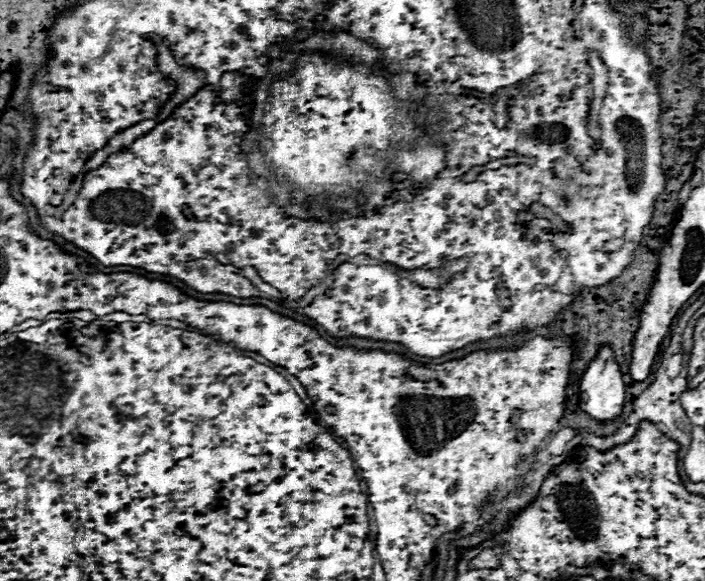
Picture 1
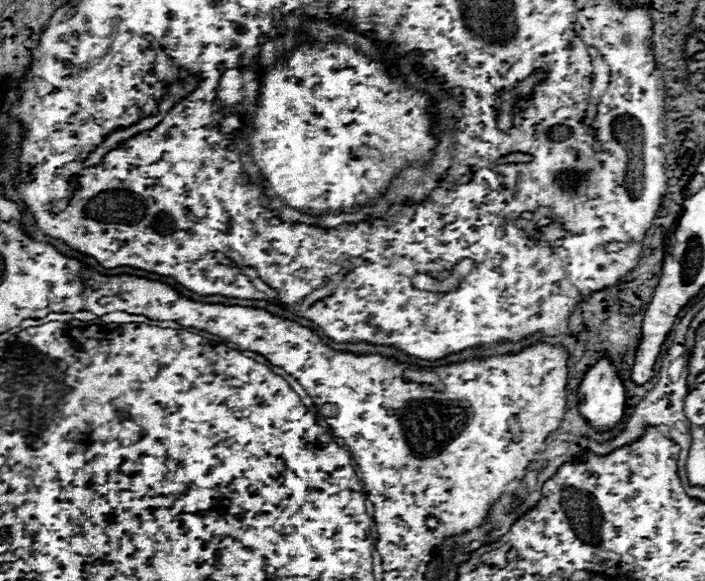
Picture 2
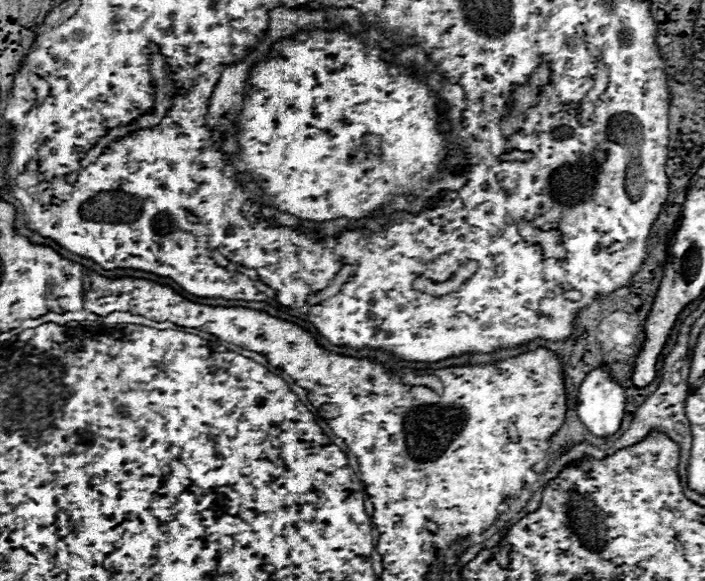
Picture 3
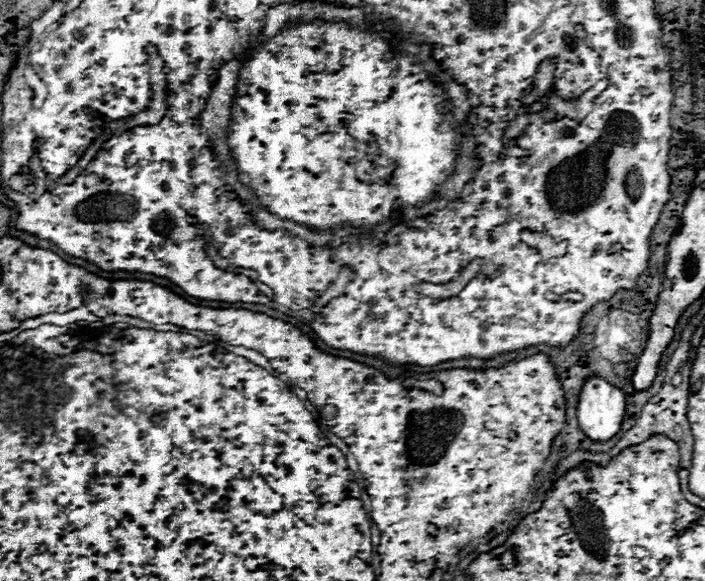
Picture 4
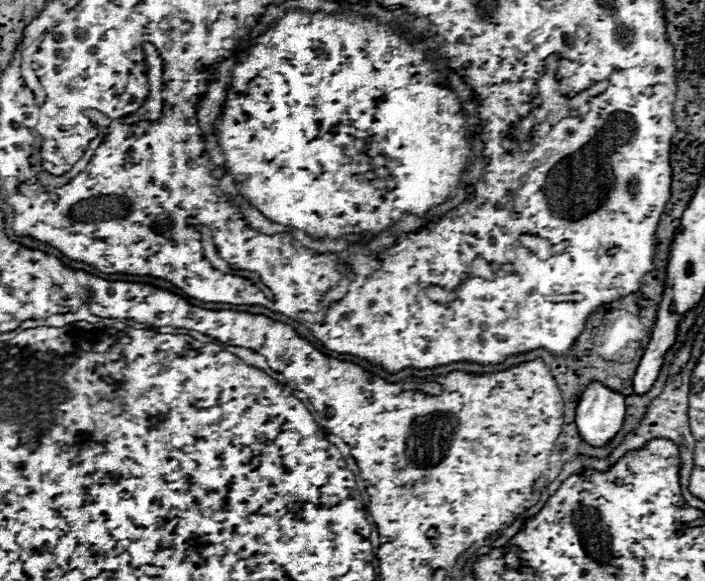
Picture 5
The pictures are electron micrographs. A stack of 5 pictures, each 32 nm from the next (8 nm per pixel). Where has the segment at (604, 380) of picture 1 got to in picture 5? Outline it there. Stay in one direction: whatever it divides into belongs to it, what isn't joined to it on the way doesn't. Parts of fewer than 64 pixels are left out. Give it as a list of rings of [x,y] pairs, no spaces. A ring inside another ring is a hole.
[[[592,382],[580,396],[574,422],[582,442],[600,448],[620,432],[624,414],[624,396],[600,382]]]

